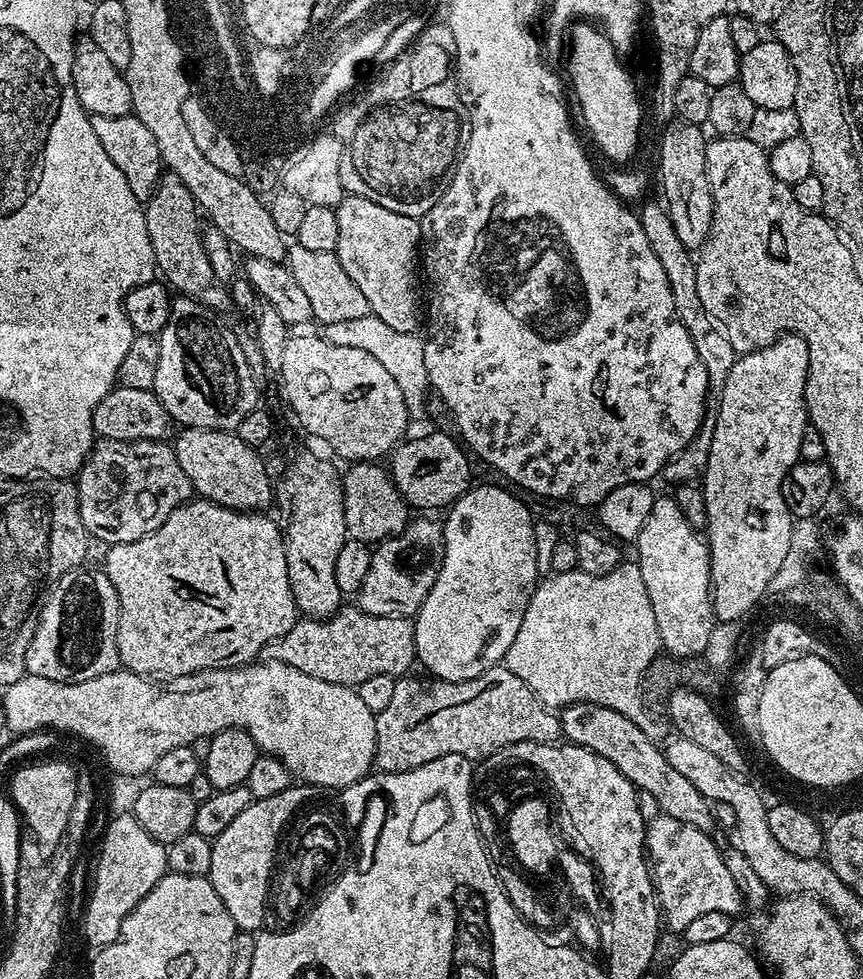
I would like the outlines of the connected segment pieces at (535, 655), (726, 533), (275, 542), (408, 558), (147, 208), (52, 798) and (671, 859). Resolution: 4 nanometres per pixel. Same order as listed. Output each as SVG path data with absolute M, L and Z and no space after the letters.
M636 562L621 563L610 574L595 576L582 571L557 572L541 579L536 593L530 598L518 638L510 646L503 663L549 710L563 710L571 704L590 702L598 706L610 706L618 714L626 714L634 726L651 729L653 713L643 702L640 682L644 671L658 655L660 635L654 622L654 610L650 606L650 594L646 594L646 582L642 582L640 565Z
M785 334L778 337L770 346L762 350L754 350L737 355L734 366L730 366L730 375L726 378L726 386L718 393L720 405L714 409L716 425L714 426L714 438L710 446L710 458L702 477L702 489L705 496L706 518L706 543L708 553L712 559L712 609L716 612L717 621L743 621L743 616L770 592L775 575L782 568L786 556L792 551L791 528L794 521L793 514L787 506L784 497L784 480L788 472L797 461L800 460L800 447L802 446L802 434L810 426L808 407L806 406L806 382L808 381L808 344L801 336Z
M193 498L188 503L176 508L166 518L158 530L138 538L134 542L113 544L104 556L102 571L110 578L118 596L120 617L118 618L118 654L120 663L127 671L145 678L175 678L189 676L195 672L205 672L211 668L239 668L242 664L253 663L261 655L260 651L282 639L296 625L298 609L294 602L294 594L290 586L290 574L286 566L286 550L284 549L284 534L279 523L259 511L237 512L235 508L224 508L213 500Z
M418 518L418 530L409 523L408 527L400 533L404 544L410 542L412 534L418 538L418 554L420 562L424 562L424 568L414 568L414 552L406 552L406 548L398 548L394 541L381 540L375 545L370 570L366 573L366 582L362 582L358 593L358 606L366 614L378 614L382 618L398 618L406 616L415 617L416 611L426 602L426 594L434 586L434 582L440 573L436 564L438 564L438 552L444 552L444 526L439 519L428 520L428 518Z
M165 171L154 194L143 205L142 215L146 218L146 234L150 234L150 246L154 250L159 275L165 276L163 279L167 287L172 290L177 288L175 291L181 296L191 296L221 318L233 314L229 285L214 274L210 258L206 258L206 246L202 246L200 237L202 220L198 215L196 200L182 184L182 178Z
M48 760L45 764L28 762L11 773L10 797L22 825L20 830L20 859L25 866L40 864L51 851L56 839L66 828L70 806L74 801L78 771L64 760Z
M663 814L647 821L644 847L652 870L652 884L656 887L656 902L667 931L683 934L694 918L710 914L710 910L718 910L730 917L741 911L740 891L734 886L734 878L730 878L730 870L726 870L721 849L716 849L712 838L707 832Z

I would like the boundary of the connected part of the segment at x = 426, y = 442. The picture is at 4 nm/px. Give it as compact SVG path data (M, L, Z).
M432 432L429 436L418 437L417 440L408 438L391 453L392 481L413 509L447 509L473 483L472 468L468 465L469 453L462 447L461 441L455 435L452 436L447 436L444 432Z

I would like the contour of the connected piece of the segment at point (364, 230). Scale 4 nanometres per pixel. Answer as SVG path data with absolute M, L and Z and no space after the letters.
M351 194L345 195L336 205L335 210L338 218L336 257L338 262L342 262L342 270L350 274L354 286L362 290L362 295L366 297L368 303L369 313L395 330L415 333L420 324L420 284L422 288L422 276L418 271L418 261L422 256L420 220L406 214L394 214L394 210L386 210L386 206L378 206L378 202L370 202L370 198Z

